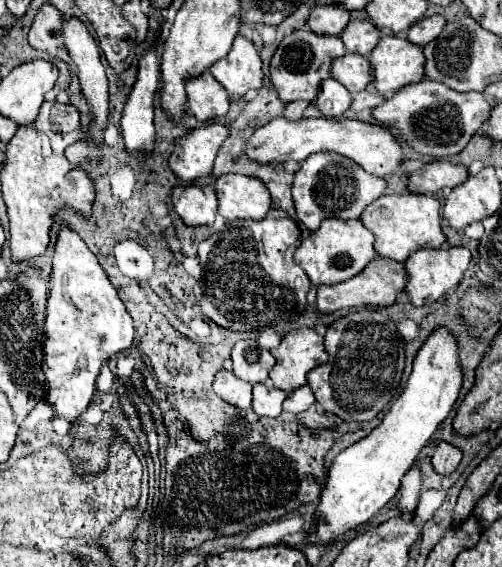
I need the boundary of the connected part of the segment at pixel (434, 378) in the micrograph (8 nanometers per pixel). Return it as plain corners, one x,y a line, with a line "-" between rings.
436,329
414,359
414,371
404,393
396,399
382,423
364,439
352,443
330,465
328,479
320,491
320,503
314,511
316,529
312,543
330,545
346,531
366,523
378,513
400,487
400,479
412,467
422,447
430,441
438,425
450,413
462,385
462,371
458,365
456,339
444,329

